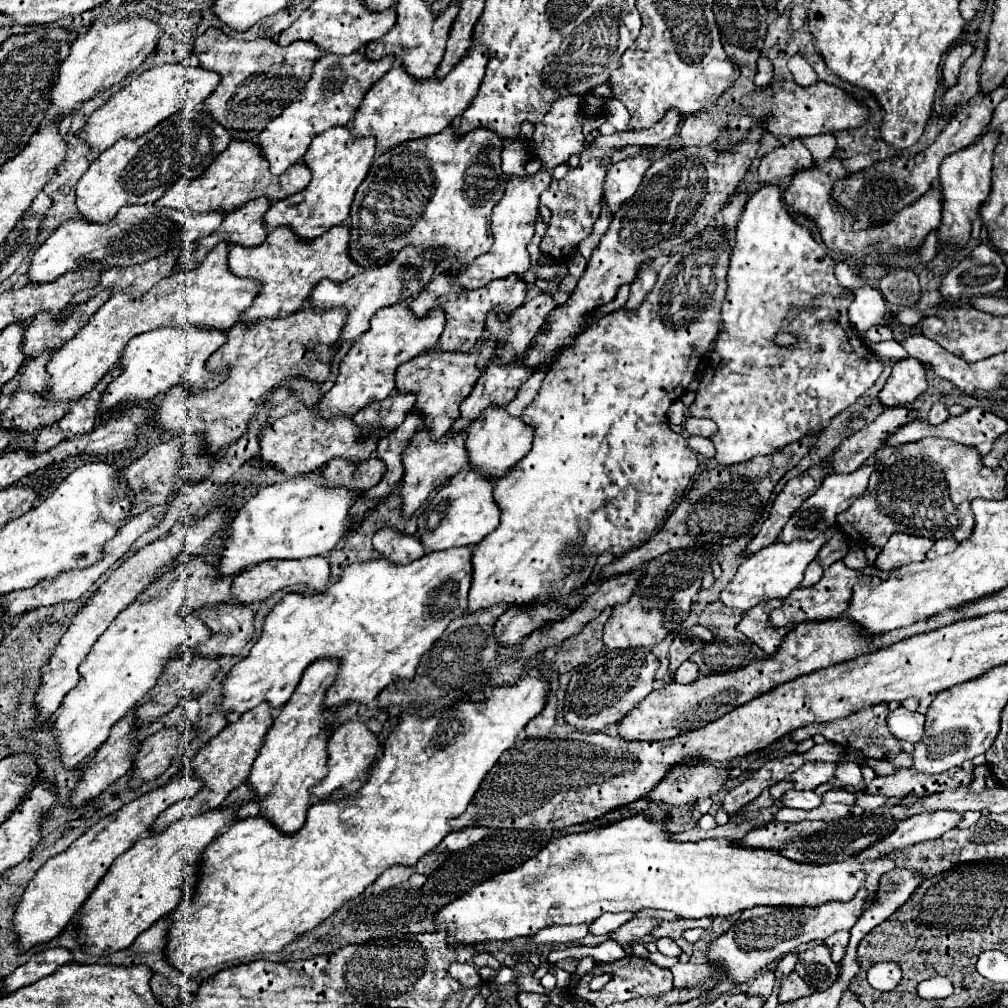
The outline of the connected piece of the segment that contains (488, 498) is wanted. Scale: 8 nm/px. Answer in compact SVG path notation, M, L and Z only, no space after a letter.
M465 468L457 472L445 486L431 496L427 510L421 510L417 528L421 542L429 550L445 550L453 546L473 546L479 544L491 530L499 526L501 510L493 498L493 480L477 472L475 468Z

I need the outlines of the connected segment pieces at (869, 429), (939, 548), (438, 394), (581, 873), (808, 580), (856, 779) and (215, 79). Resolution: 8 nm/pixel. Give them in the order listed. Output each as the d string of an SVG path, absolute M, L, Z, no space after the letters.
M893 406L887 408L875 422L865 426L863 430L855 432L851 438L847 438L829 458L835 472L851 474L855 468L859 468L869 456L873 456L895 430L901 426L913 422L919 418L917 410L911 410L907 406Z
M939 538L933 542L933 548L929 550L927 558L935 558L935 556L941 556L941 554L947 554L951 550L955 550L957 546L957 540L955 538Z
M479 340L469 352L443 352L441 348L429 350L425 354L419 354L411 358L409 362L401 364L397 368L397 390L399 392L417 392L417 410L423 414L425 426L431 428L433 438L441 438L447 434L455 418L459 418L459 404L467 394L471 394L471 386L475 386L475 378L483 374L483 366L493 358L493 352L497 348L497 340Z
M633 816L633 818L621 820L621 822L615 822L615 824L609 824L609 826L593 828L589 832L577 832L577 834L567 834L567 836L561 836L561 838L553 838L549 844L545 844L545 848L541 848L541 852L537 856L533 856L531 860L527 860L519 868L501 872L501 874L477 884L475 888L471 888L469 894L465 894L461 898L449 902L447 906L443 906L435 914L433 922L435 924L455 924L455 940L465 942L465 944L475 944L475 942L485 942L485 940L509 940L509 938L515 938L515 936L531 936L537 930L553 926L553 924L583 924L583 922L591 924L595 918L599 918L605 912L635 912L635 910L641 910L641 908L655 908L655 910L671 910L679 918L703 918L703 916L731 916L739 910L747 910L747 908L753 908L753 906L759 906L759 904L765 904L765 906L781 906L781 904L783 906L803 906L803 904L817 906L817 904L823 904L823 902L829 902L829 900L847 902L863 886L867 886L867 890L871 890L871 898L867 902L867 906L871 906L871 900L875 898L875 890L877 890L881 874L885 874L893 868L895 868L895 860L891 860L891 858L879 858L879 862L851 862L851 858L849 858L849 860L843 860L843 862L837 862L837 864L825 864L825 866L821 866L821 864L799 864L799 862L793 862L793 860L781 856L779 852L771 852L771 850L763 850L763 848L747 850L747 848L741 848L735 842L725 840L725 838L697 840L697 842L671 842L669 832L663 824L657 824L657 822L647 820L643 816Z
M813 560L807 570L805 570L805 578L801 582L801 586L811 586L811 584L817 584L821 580L821 574L823 574L823 568Z
M845 758L839 762L839 770L835 772L837 780L847 786L847 784L853 784L853 786L861 786L863 784L863 776L861 776L861 766L855 764L855 762L847 762Z
M181 62L159 64L155 68L141 72L135 80L131 80L127 86L115 92L101 108L97 108L93 116L87 120L85 128L81 130L81 136L95 150L95 154L101 154L109 146L113 146L121 136L129 136L129 138L141 136L161 120L179 112L183 106L195 108L203 104L205 98L215 90L219 82L221 82L221 76L217 72L205 70L201 66L193 68Z

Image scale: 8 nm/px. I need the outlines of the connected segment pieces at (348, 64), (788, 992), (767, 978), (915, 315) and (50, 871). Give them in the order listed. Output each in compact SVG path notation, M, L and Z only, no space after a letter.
M359 50L347 56L323 54L315 62L311 80L303 86L299 96L281 112L281 116L271 120L267 124L267 130L263 130L263 134L259 134L257 138L257 144L271 162L271 172L283 174L291 164L299 162L317 134L325 132L331 126L349 124L355 118L365 92L393 66L393 62L395 56L369 60Z
M795 972L783 976L779 984L779 1002L793 1002L809 994L811 994L811 988Z
M769 968L759 978L749 982L747 996L761 996L761 998L767 1000L773 994L773 986L775 986L775 974L773 974L773 968Z
M905 308L904 310L901 310L901 312L897 312L895 315L895 320L897 320L898 323L906 326L914 326L918 324L923 317L924 314L916 309Z
M187 776L173 778L173 780L167 782L165 786L159 786L159 788L155 788L155 790L151 790L151 792L147 792L147 794L135 798L135 800L131 800L127 806L123 806L121 810L113 812L111 816L105 816L105 818L99 820L95 826L91 826L81 838L77 838L65 852L61 852L61 854L53 856L51 860L47 860L47 862L37 870L35 878L29 882L29 886L27 886L27 890L25 890L25 894L23 894L23 898L21 898L21 902L19 902L19 906L17 906L17 910L15 910L13 922L15 922L15 932L17 932L17 936L19 936L19 948L21 948L21 952L29 950L29 948L35 946L35 944L49 942L51 938L55 938L55 936L69 924L69 920L81 910L83 902L85 902L85 900L89 898L89 894L97 888L97 884L99 884L101 878L107 874L107 870L109 870L109 866L113 864L113 860L115 860L117 856L121 856L123 852L127 852L127 850L141 838L141 834L149 832L149 828L153 826L153 822L157 820L157 816L159 816L167 806L171 806L171 804L177 802L177 800L183 800L183 798L189 798L189 796L197 794L201 788L203 788L203 780L199 780L199 778L191 778L191 780L187 780Z

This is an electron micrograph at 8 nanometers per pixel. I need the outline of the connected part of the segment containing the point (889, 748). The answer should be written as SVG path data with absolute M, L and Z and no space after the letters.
M875 704L875 706L869 706L869 708L863 708L847 718L839 718L839 720L833 720L833 722L823 722L823 724L807 724L803 728L797 728L791 738L795 742L801 742L801 740L807 740L807 738L813 738L815 734L823 734L829 742L833 744L841 744L843 748L849 748L849 750L861 750L867 758L877 758L877 760L885 760L889 754L893 752L901 752L899 748L899 742L895 740L895 736L887 730L887 724L885 724L885 716L889 714L889 708L887 704Z

